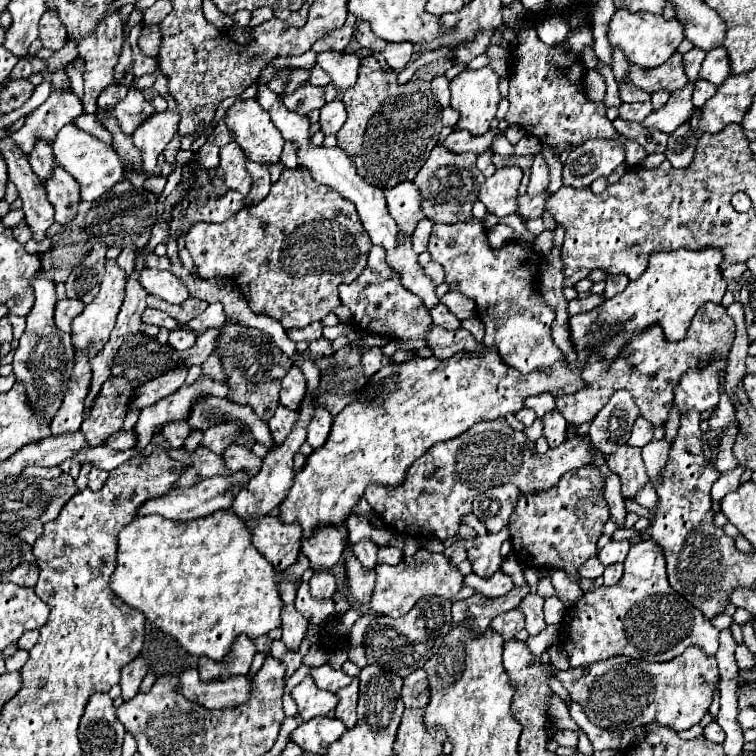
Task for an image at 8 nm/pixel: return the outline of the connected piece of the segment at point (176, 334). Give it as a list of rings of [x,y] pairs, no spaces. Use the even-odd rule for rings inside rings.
[[[182,328],[182,330],[172,330],[170,332],[170,346],[174,348],[174,350],[188,350],[188,348],[192,348],[194,346],[194,342],[196,342],[196,332],[192,332],[192,330],[188,330],[188,328]]]

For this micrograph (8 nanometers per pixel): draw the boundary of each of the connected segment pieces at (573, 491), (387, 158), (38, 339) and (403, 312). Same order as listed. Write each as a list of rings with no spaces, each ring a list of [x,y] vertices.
[[[592,464],[576,468],[548,490],[520,494],[508,524],[514,556],[526,568],[564,570],[572,580],[578,580],[578,568],[596,556],[596,542],[608,522],[608,502],[604,500],[606,478]]]
[[[494,30],[476,32],[476,38],[466,46],[454,48],[452,56],[424,64],[414,72],[406,84],[398,84],[392,72],[384,72],[376,58],[368,58],[360,66],[360,76],[352,88],[342,96],[348,112],[346,124],[336,134],[338,148],[342,148],[356,164],[358,174],[372,186],[394,188],[396,184],[408,180],[412,182],[418,170],[428,160],[428,154],[438,144],[438,134],[442,130],[442,106],[432,94],[430,82],[442,76],[454,64],[468,64],[472,58],[484,54],[490,46]]]
[[[44,270],[34,278],[32,282],[36,302],[32,312],[26,316],[26,330],[20,338],[20,344],[14,354],[14,374],[16,380],[24,382],[28,400],[32,402],[32,408],[36,412],[46,412],[48,416],[54,416],[62,404],[62,398],[66,394],[68,378],[72,374],[74,366],[74,346],[70,340],[70,334],[62,334],[54,324],[54,306],[56,306],[56,294],[54,284],[44,278]]]
[[[372,246],[368,254],[368,266],[360,274],[360,278],[356,278],[356,282],[340,286],[340,300],[344,306],[352,310],[352,318],[364,334],[376,332],[376,334],[386,334],[390,338],[404,338],[404,340],[416,340],[428,334],[428,326],[430,326],[428,308],[420,302],[416,294],[400,286],[400,278],[396,278],[396,272],[392,272],[390,266],[386,264],[386,254],[382,246]]]

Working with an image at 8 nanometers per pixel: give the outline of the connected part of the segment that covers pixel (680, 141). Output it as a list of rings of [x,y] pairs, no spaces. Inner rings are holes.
[[[686,122],[684,126],[676,128],[670,138],[668,138],[668,148],[666,148],[666,158],[672,162],[674,168],[688,168],[694,160],[694,152],[696,152],[696,144],[698,138],[692,132],[690,122]]]

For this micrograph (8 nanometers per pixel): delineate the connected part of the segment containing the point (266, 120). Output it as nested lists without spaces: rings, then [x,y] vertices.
[[[254,98],[230,106],[224,122],[250,160],[270,164],[280,162],[284,138],[272,124],[270,114],[260,110]]]

